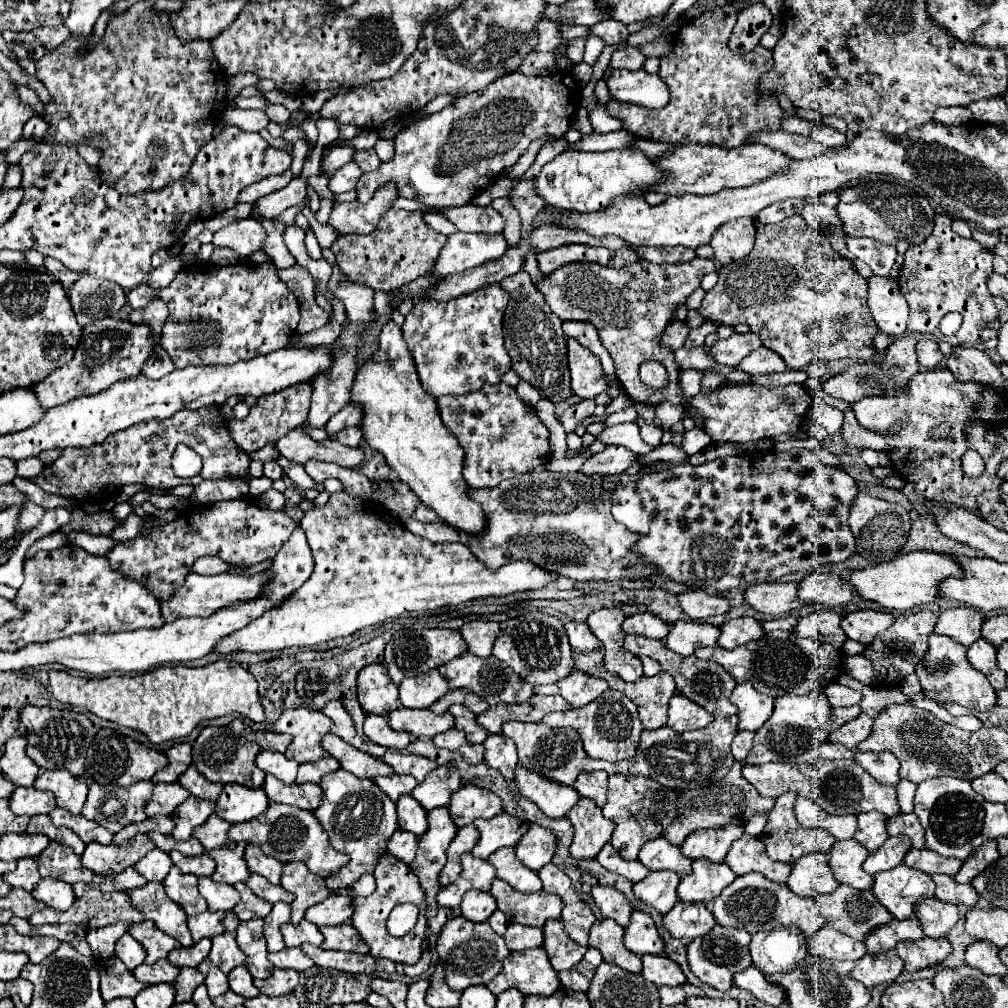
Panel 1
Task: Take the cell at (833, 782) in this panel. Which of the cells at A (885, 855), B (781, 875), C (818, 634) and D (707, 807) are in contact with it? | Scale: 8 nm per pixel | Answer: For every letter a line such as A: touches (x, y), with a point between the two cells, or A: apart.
A: apart
B: apart
C: apart
D: touches (753, 784)

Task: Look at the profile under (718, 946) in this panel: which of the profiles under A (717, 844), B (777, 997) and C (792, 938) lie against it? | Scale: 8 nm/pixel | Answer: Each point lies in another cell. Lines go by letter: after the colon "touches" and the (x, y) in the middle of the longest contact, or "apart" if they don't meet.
A: apart
B: touches (739, 971)
C: touches (749, 950)

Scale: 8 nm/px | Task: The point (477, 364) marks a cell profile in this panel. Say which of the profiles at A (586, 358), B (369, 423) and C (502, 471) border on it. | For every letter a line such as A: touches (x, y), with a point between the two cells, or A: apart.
A: apart
B: touches (415, 365)
C: touches (469, 392)

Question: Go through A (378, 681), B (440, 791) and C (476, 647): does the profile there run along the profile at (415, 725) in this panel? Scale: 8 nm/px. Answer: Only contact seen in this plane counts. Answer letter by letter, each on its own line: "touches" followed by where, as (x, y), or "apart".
A: touches (393, 710)
B: apart
C: apart

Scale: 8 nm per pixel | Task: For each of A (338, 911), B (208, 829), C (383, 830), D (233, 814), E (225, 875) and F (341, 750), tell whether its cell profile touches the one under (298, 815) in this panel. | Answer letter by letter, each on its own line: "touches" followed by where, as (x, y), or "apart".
A: apart
B: touches (228, 836)
C: touches (331, 845)
D: touches (253, 817)
E: touches (240, 843)
F: apart

